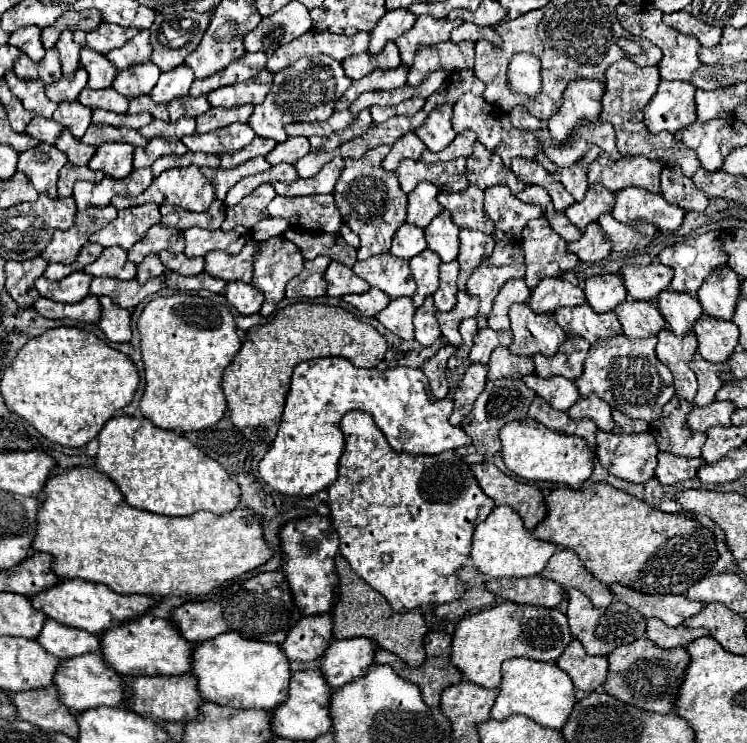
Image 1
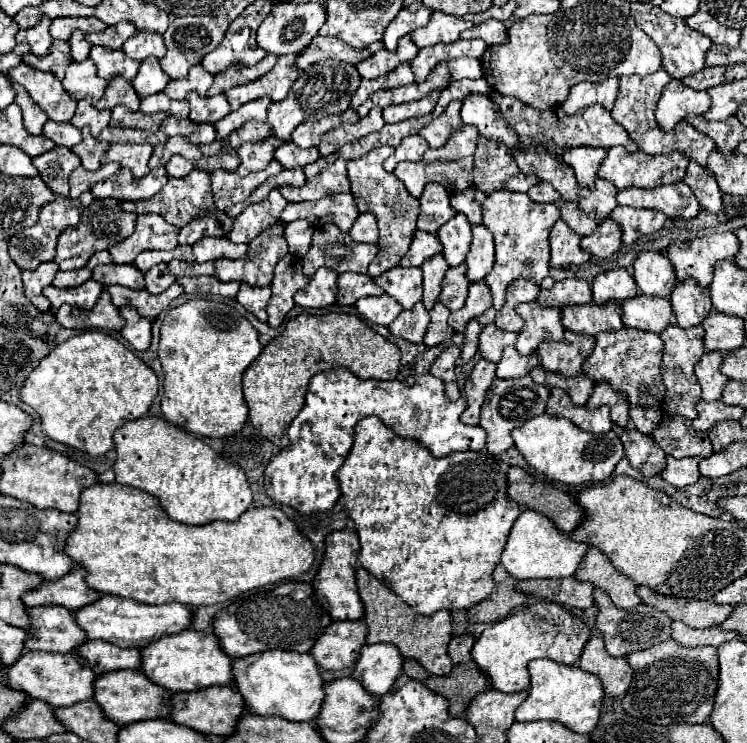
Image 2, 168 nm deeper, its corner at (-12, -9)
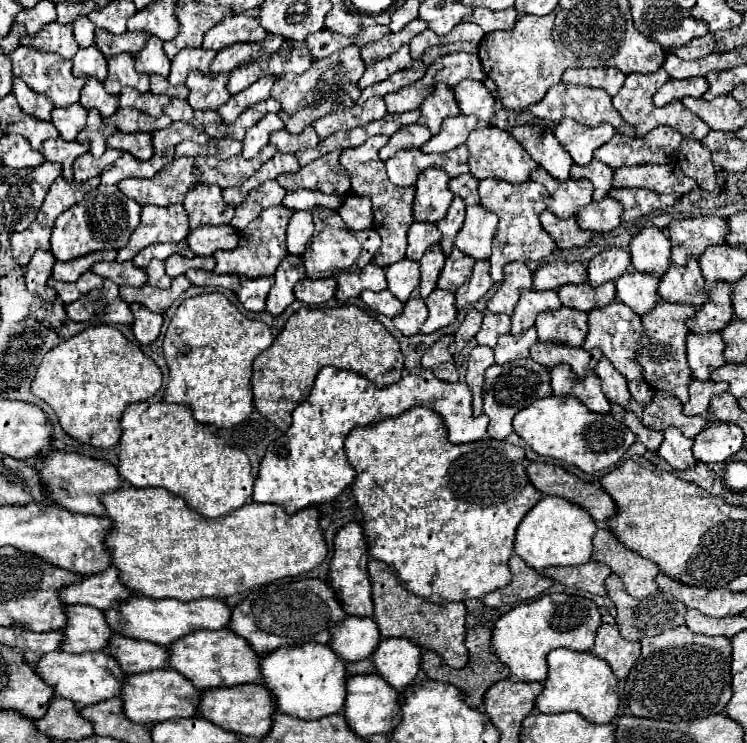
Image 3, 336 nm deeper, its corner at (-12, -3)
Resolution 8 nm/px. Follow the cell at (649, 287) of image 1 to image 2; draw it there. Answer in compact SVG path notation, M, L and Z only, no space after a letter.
M644 251L636 257L632 265L632 275L642 295L670 299L678 279L672 271L672 261L664 253Z

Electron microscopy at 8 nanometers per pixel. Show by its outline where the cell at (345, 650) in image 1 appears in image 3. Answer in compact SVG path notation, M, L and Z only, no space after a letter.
M406 637L396 639L384 639L376 653L372 655L376 671L386 677L388 683L394 685L394 689L402 691L406 685L414 681L414 677L420 671L420 659L422 649L414 641Z

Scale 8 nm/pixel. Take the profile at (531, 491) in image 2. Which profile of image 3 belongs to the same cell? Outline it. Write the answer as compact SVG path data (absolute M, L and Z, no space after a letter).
M530 463L528 477L544 495L560 495L576 505L582 505L598 523L616 515L614 499L592 481L582 481L574 473L554 463Z

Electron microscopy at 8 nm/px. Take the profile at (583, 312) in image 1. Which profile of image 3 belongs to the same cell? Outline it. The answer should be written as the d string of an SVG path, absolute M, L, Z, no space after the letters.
M612 281L600 287L592 287L590 283L562 285L558 289L558 297L564 307L572 307L578 311L590 311L594 307L610 305L616 299L616 287Z

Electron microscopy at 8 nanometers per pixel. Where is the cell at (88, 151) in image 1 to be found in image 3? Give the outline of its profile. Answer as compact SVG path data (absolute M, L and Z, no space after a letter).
M90 109L88 123L86 123L86 127L80 131L80 135L76 139L80 143L88 143L94 157L100 157L106 151L106 137L110 137L114 131L116 131L114 125L104 123L104 117L100 115L98 109Z

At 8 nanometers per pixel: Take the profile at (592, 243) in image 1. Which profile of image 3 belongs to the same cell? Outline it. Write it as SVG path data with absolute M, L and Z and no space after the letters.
M604 197L600 201L592 201L586 207L578 209L576 213L576 221L582 229L590 229L590 231L612 231L620 225L620 215L622 215L622 205L612 199L612 197Z

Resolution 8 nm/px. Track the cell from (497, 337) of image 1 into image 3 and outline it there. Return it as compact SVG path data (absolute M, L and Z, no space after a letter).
M486 313L482 329L476 333L476 341L478 341L478 345L496 347L496 339L506 333L510 333L510 317Z

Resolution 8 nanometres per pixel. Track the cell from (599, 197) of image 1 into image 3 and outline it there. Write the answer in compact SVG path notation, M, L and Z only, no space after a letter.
M592 159L590 165L572 165L570 167L570 177L582 177L582 179L588 179L592 185L594 185L594 193L592 193L592 199L598 201L600 197L604 197L610 187L612 187L612 173L614 169L602 161L596 161Z

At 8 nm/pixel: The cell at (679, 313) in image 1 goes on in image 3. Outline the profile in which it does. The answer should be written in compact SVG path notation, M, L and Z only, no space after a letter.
M688 259L688 265L684 265L684 267L678 267L678 265L668 267L668 271L660 277L658 295L664 301L690 303L690 305L698 307L708 299L704 285L706 285L706 281L700 273L698 261Z

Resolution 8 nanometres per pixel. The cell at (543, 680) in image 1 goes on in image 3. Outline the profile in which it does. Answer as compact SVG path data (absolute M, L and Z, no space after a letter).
M554 649L548 653L548 677L544 681L544 691L536 699L536 711L580 711L586 719L592 719L592 723L610 723L614 721L618 707L618 679L608 661L592 655L590 651Z

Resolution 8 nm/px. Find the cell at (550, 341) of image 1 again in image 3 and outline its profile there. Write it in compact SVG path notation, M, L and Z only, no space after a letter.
M534 289L524 291L512 313L510 333L518 337L524 329L534 325L538 313L548 311L548 309L560 309L560 305L562 303L560 303L556 291L534 291Z

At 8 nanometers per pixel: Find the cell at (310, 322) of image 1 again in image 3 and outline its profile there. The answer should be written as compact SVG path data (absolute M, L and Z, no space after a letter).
M302 307L286 321L286 327L280 331L272 347L262 351L254 361L252 387L258 411L288 431L292 411L310 395L314 377L326 365L354 371L370 379L376 387L388 387L402 377L404 357L390 331L360 307Z

